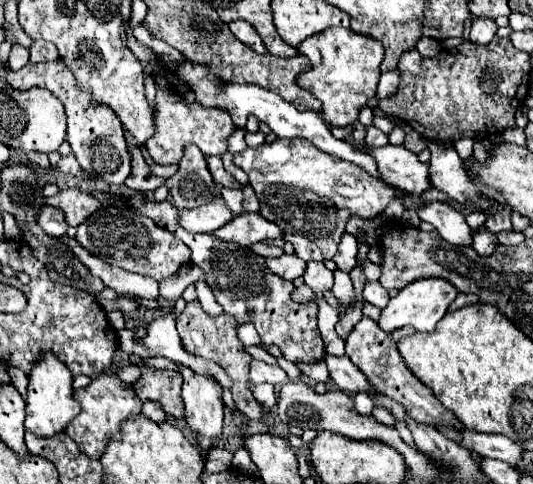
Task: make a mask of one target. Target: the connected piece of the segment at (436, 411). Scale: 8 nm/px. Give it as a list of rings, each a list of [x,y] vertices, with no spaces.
[[[363,317],[355,329],[351,331],[351,335],[347,337],[345,343],[345,353],[351,357],[351,361],[363,371],[363,375],[367,377],[367,381],[371,383],[371,387],[375,387],[375,391],[381,391],[383,395],[387,395],[389,399],[401,403],[407,411],[407,415],[411,419],[415,419],[417,423],[429,425],[429,427],[453,427],[453,429],[463,429],[463,423],[459,423],[459,419],[455,419],[455,415],[451,411],[447,411],[439,399],[435,399],[433,391],[429,391],[429,387],[425,387],[425,383],[421,379],[417,379],[409,367],[405,365],[403,357],[399,357],[397,351],[397,341],[405,335],[413,333],[411,327],[405,329],[397,329],[393,333],[383,331],[377,321]]]

